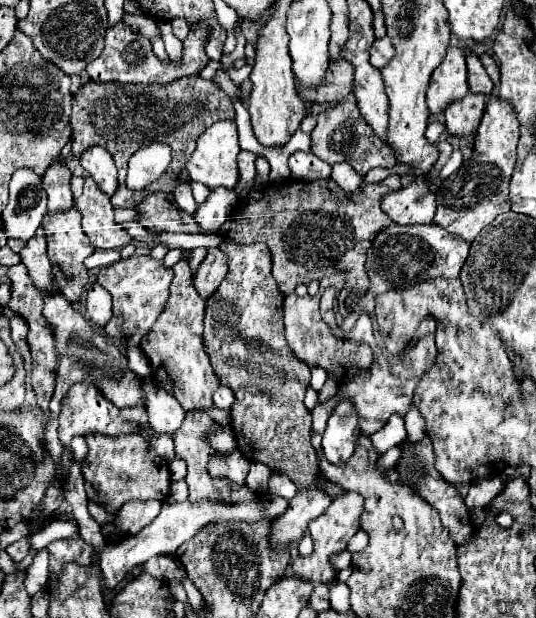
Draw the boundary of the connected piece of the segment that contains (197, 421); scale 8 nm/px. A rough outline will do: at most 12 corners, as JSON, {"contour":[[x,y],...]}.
{"contour":[[187,411],[173,435],[175,455],[187,463],[188,500],[251,501],[247,485],[213,479],[205,411]]}

